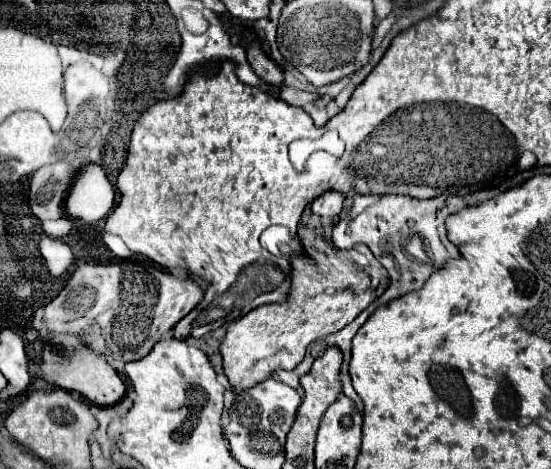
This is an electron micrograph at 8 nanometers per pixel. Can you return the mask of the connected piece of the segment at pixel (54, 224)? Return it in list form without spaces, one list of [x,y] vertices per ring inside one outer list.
[[[62,217],[62,219],[58,219],[58,221],[44,221],[44,223],[40,223],[40,225],[42,225],[44,233],[48,233],[49,236],[64,237],[68,235],[72,227],[74,227],[74,221],[70,221],[68,217]]]

